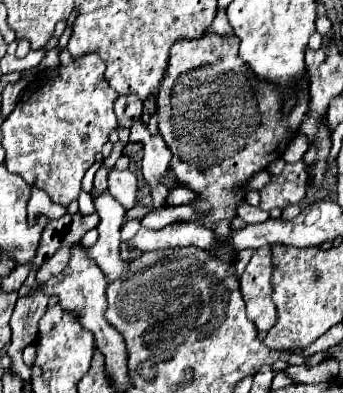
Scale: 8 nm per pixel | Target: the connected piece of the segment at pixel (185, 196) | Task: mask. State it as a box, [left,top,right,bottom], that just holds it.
[167,188,195,206]

